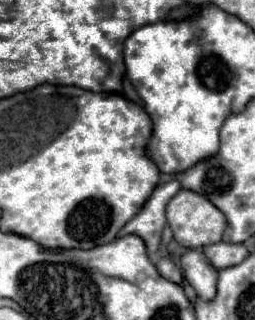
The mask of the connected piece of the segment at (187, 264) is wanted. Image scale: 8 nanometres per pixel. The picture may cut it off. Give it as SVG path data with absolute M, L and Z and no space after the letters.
M189 249L181 255L181 269L185 281L193 285L197 295L213 299L217 291L217 269L205 259L201 249Z

